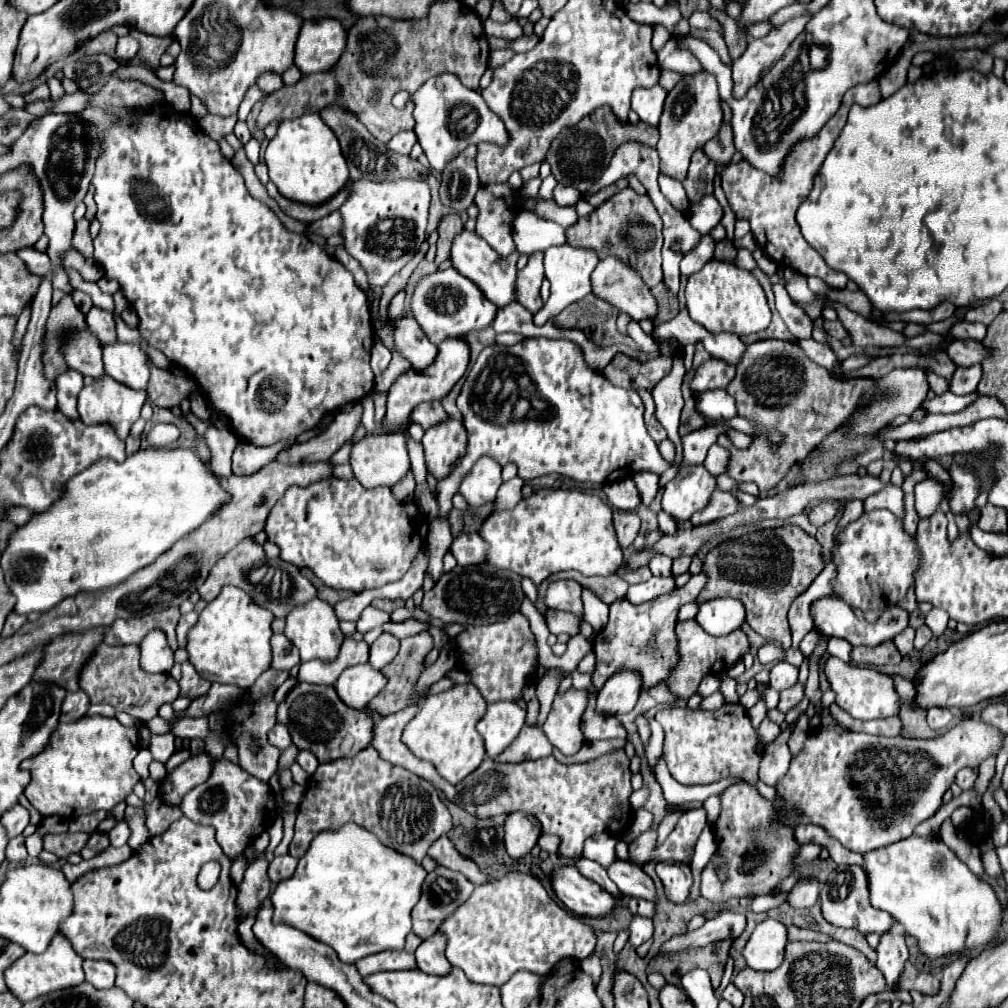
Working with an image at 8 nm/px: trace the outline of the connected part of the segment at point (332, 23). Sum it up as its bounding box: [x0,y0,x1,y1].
[295,17,347,75]

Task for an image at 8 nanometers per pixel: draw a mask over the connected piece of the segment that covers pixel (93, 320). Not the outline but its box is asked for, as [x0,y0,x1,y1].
[87,307,117,345]

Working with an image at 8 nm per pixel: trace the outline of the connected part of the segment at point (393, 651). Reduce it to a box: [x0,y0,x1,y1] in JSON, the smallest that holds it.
[369,633,399,669]

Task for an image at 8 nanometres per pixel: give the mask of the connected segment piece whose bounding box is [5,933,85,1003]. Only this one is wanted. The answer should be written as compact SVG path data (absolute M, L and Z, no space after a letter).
M55 935L55 941L51 941L51 949L47 949L47 953L25 953L19 961L15 961L15 965L11 965L5 971L5 981L9 991L21 999L23 1003L33 1001L41 995L47 995L51 991L57 989L67 989L67 987L75 987L79 983L85 981L85 973L81 969L83 957L71 947L71 941L65 935Z

